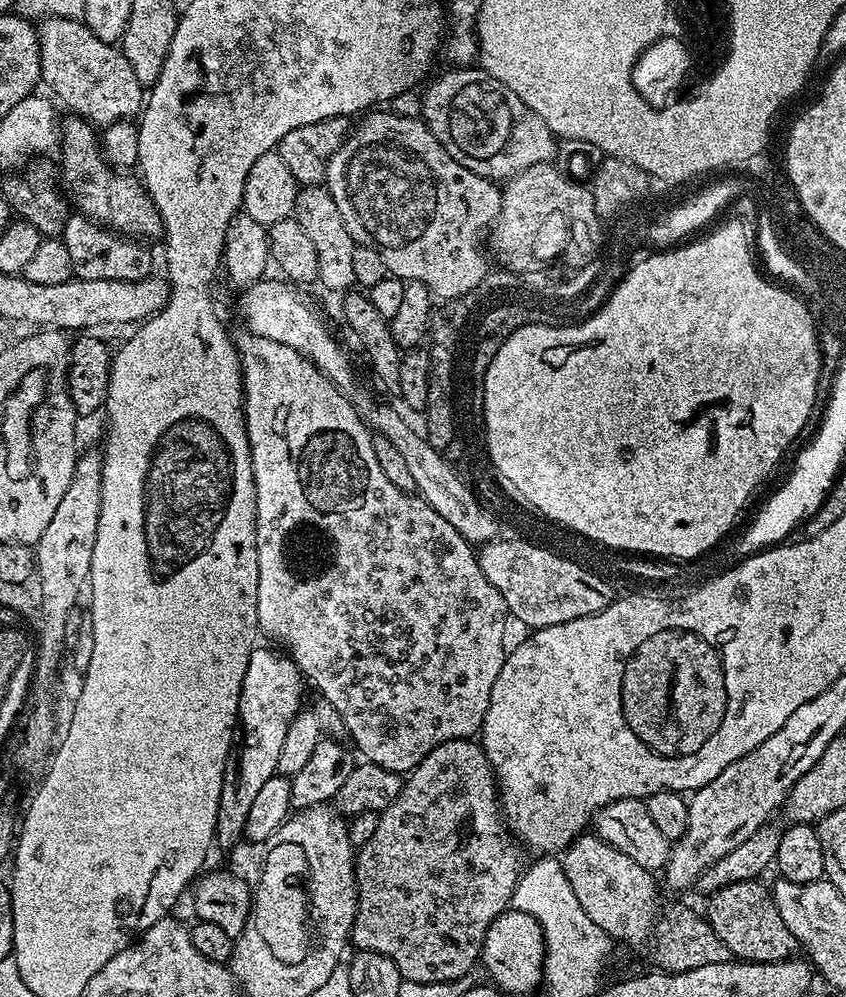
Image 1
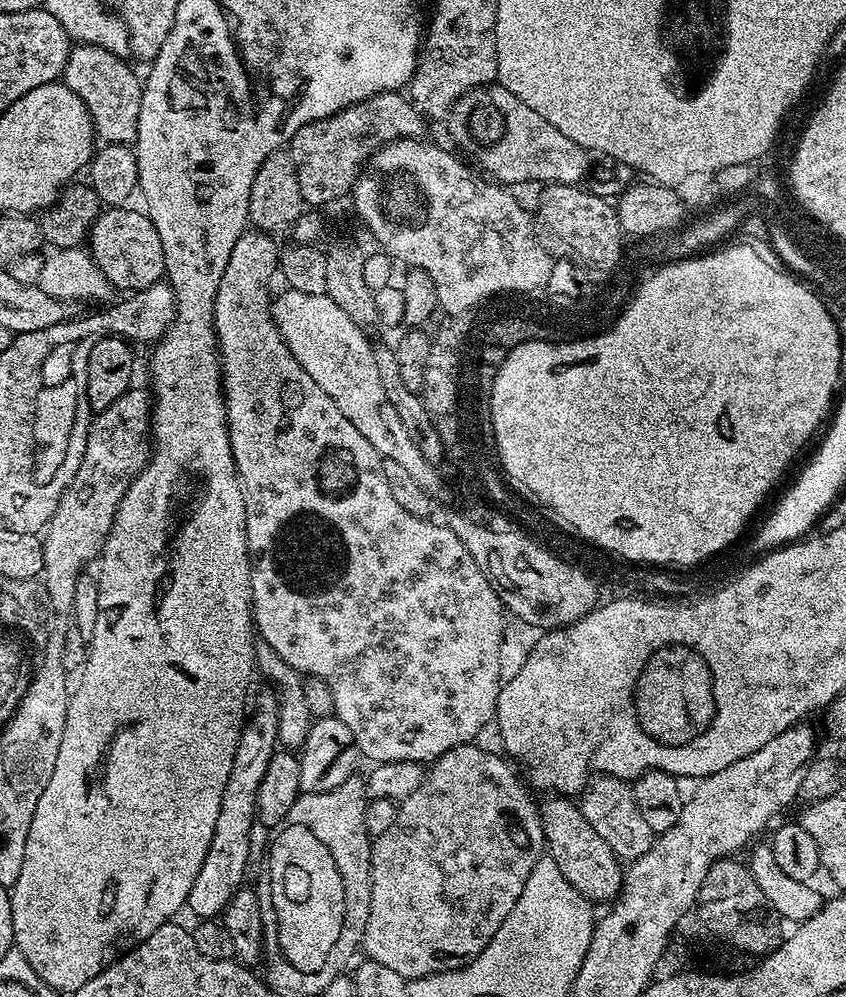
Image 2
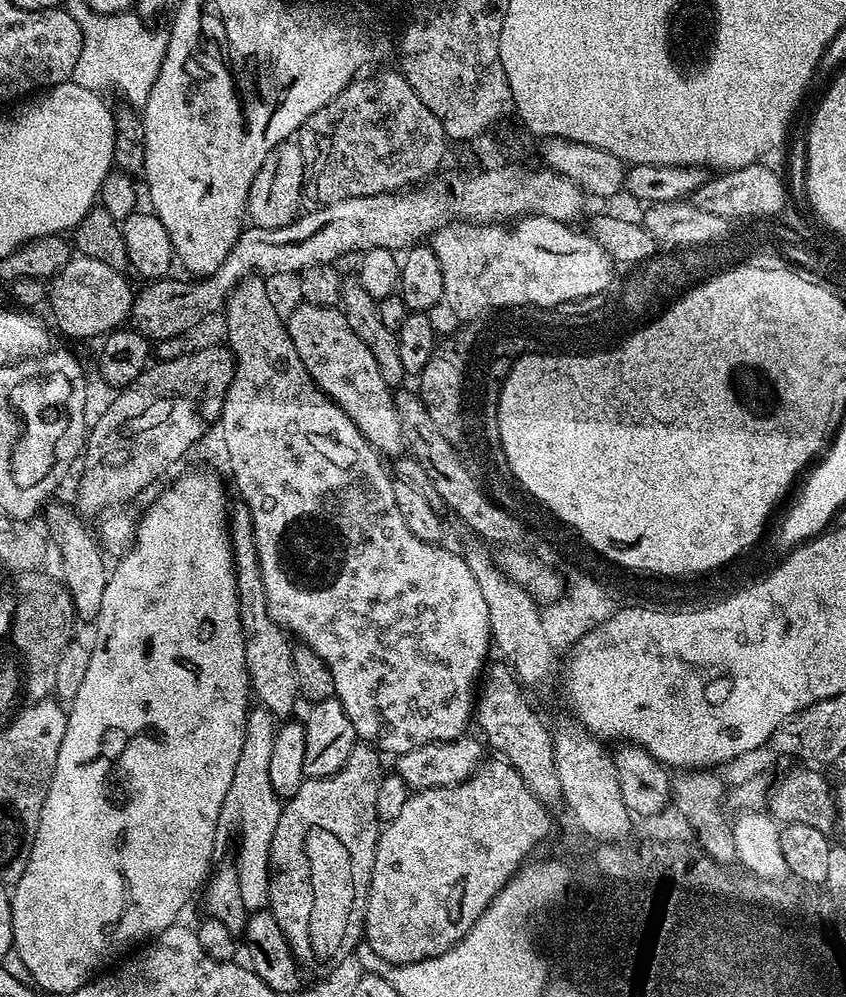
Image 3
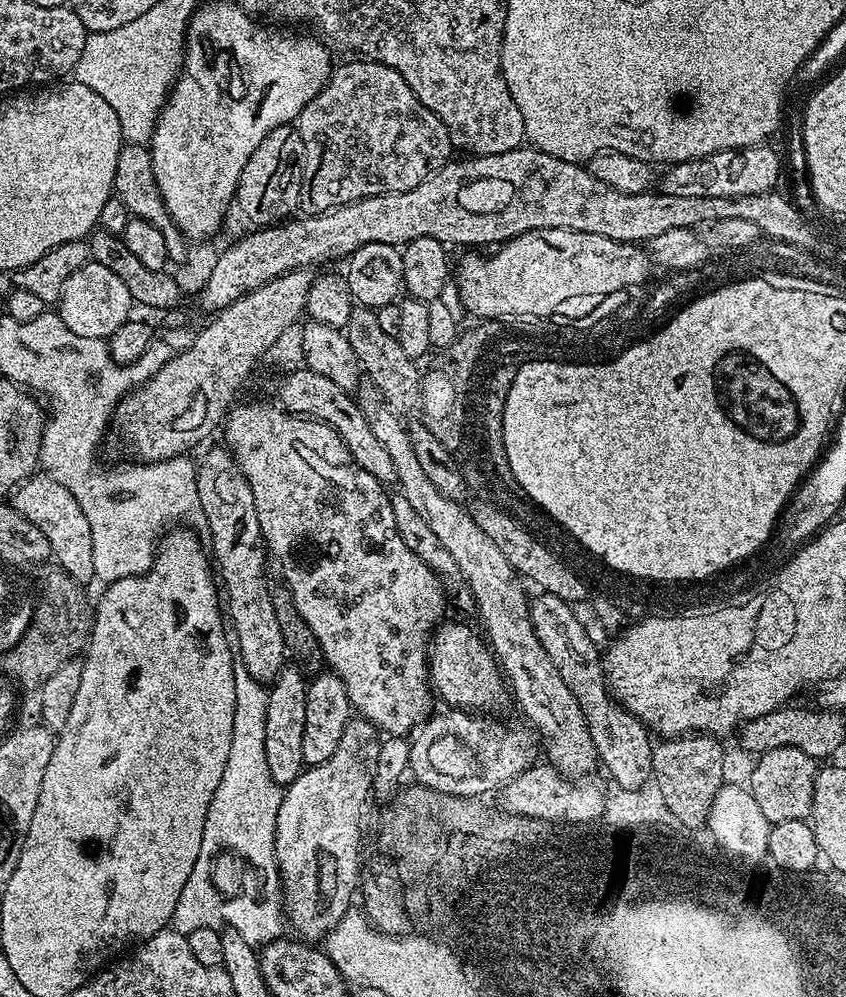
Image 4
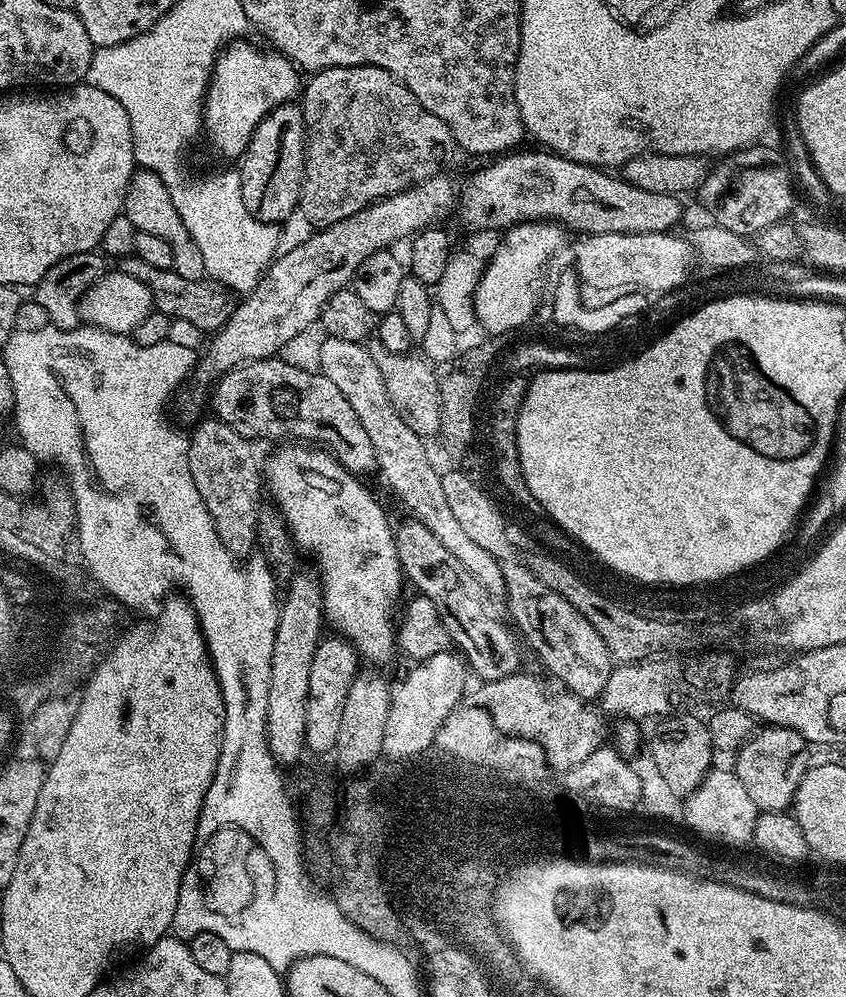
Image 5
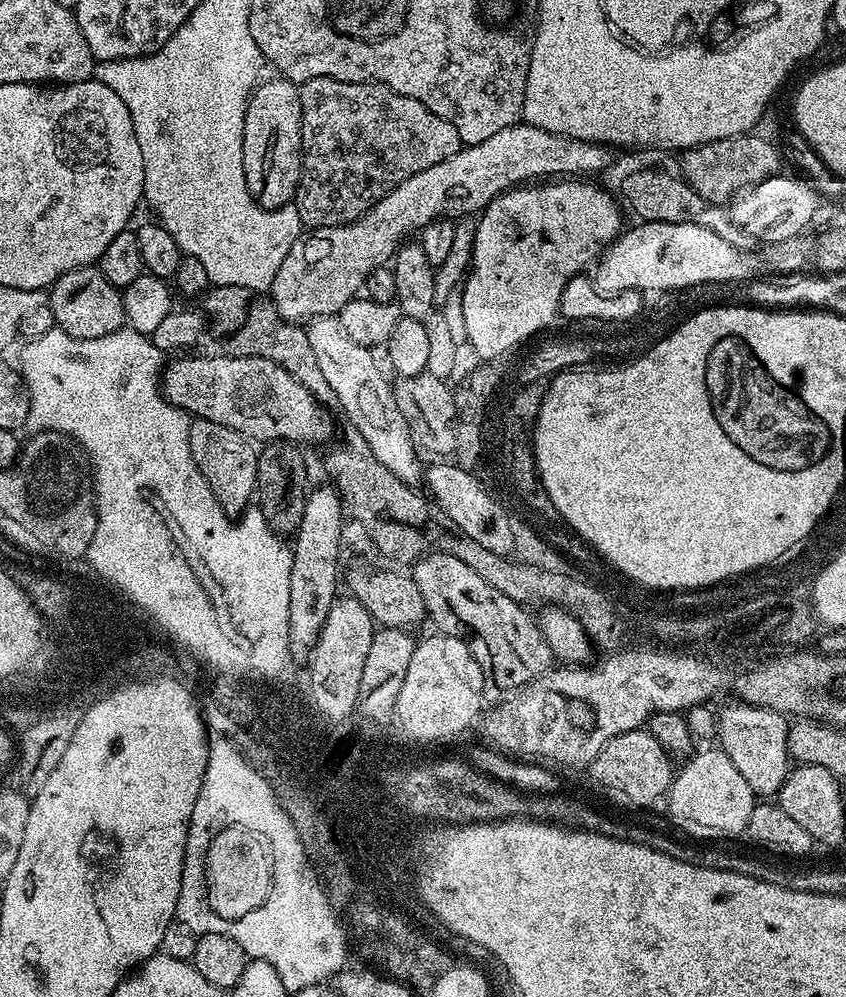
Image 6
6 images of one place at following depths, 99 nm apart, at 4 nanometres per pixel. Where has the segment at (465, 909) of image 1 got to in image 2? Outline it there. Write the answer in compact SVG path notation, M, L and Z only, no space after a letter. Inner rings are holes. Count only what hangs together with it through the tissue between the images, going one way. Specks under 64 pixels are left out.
M473 742L454 746L454 750L446 750L446 754L431 761L422 786L418 786L418 790L414 790L410 798L399 801L394 824L390 826L390 830L372 841L370 918L366 918L362 952L367 959L382 962L382 966L395 970L406 981L421 980L443 972L453 972L459 968L465 968L474 958L478 958L478 954L486 950L490 938L494 938L502 922L506 922L506 914L514 910L514 902L518 902L518 894L522 894L522 886L526 886L526 878L530 878L530 870L534 870L534 866L546 852L544 823L540 820L537 801L535 799L532 801L528 797L529 789L525 781L499 751L491 752L490 749L479 748L478 745L479 743Z

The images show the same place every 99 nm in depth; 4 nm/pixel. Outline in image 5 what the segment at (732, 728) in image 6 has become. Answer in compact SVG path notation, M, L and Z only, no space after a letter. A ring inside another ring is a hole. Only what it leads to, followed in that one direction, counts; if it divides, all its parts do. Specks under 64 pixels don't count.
M764 726L752 733L747 742L735 753L734 771L742 782L746 794L750 794L754 806L760 812L782 812L791 809L802 778L808 773L810 745L793 728Z

